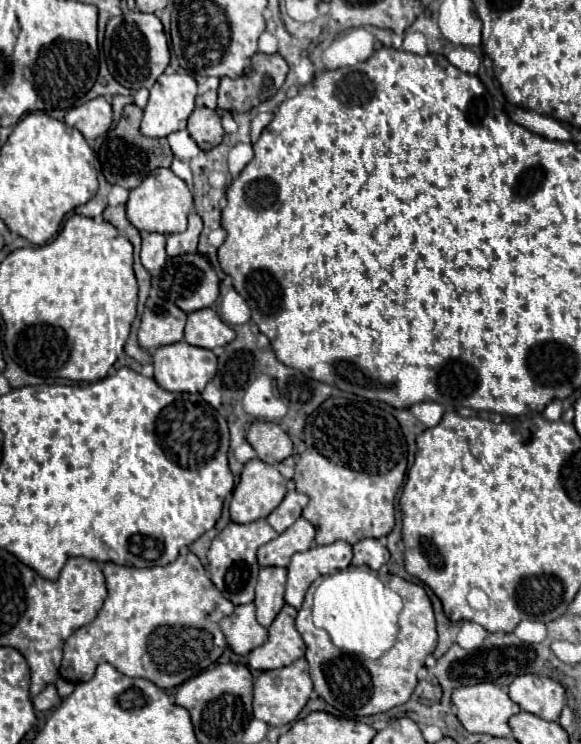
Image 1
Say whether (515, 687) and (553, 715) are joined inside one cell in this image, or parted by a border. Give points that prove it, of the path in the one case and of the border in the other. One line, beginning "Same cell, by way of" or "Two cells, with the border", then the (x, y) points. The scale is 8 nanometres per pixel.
Same cell, by way of (525, 684)

